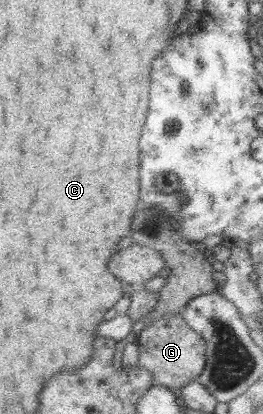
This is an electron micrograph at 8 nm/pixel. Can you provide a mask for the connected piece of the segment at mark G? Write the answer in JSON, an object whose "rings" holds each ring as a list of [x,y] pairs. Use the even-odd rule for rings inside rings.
{"rings":[[[164,315],[140,332],[138,345],[138,367],[145,368],[152,375],[154,385],[162,385],[170,390],[180,390],[189,382],[196,381],[205,365],[205,340],[192,330],[180,315]]]}

